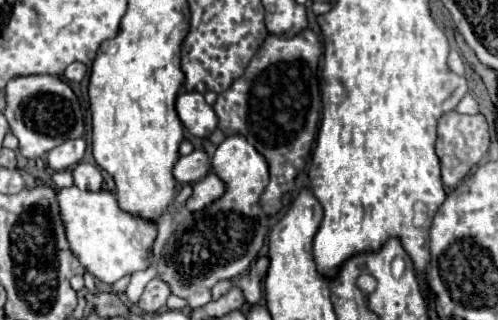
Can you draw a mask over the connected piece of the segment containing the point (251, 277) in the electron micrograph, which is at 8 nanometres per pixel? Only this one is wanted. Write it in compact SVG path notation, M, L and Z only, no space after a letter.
M261 254L253 262L249 272L241 280L237 280L239 286L243 288L243 294L245 294L249 304L257 304L259 302L259 298L261 298L261 280L263 280L267 268L269 268L269 258L267 258L267 254Z

